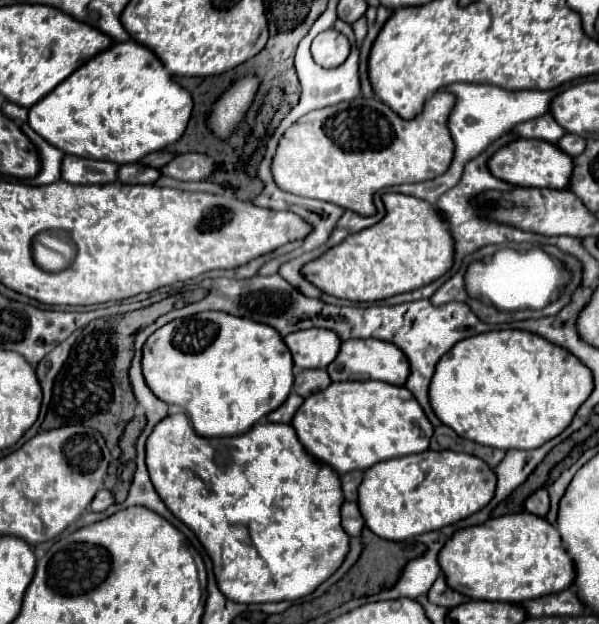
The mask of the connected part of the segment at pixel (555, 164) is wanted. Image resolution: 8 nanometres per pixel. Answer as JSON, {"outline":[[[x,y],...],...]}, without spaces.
{"outline":[[[518,139],[502,147],[490,161],[490,171],[512,185],[520,187],[548,187],[548,189],[566,189],[570,185],[572,169],[574,169],[574,157],[566,155],[562,149],[558,149],[556,143],[548,143],[542,139]]]}

